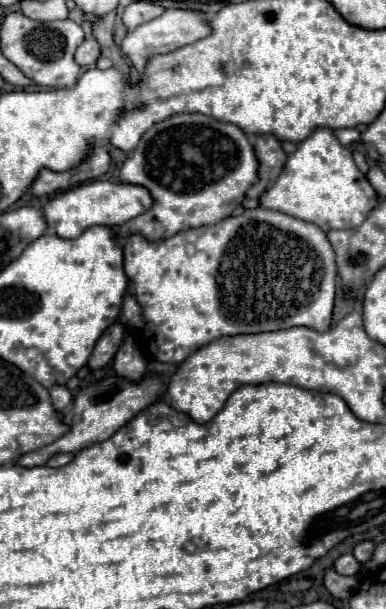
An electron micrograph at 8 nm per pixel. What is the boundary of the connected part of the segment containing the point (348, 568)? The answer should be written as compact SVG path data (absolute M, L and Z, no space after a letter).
M349 553L349 555L341 555L337 561L335 561L335 571L339 575L355 575L357 571L361 569L361 563Z

